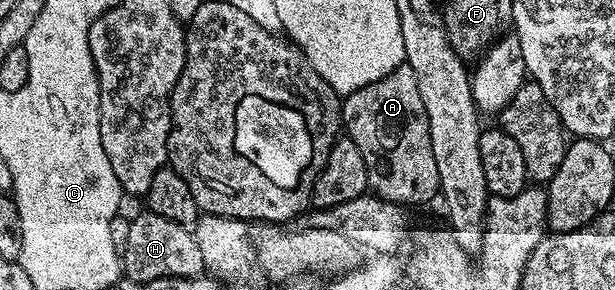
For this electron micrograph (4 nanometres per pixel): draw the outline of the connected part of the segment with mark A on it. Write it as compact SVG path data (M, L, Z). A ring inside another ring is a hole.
M407 62L399 64L386 78L378 78L378 82L370 82L370 86L362 86L362 90L354 90L342 100L342 120L346 125L346 135L352 139L354 146L362 153L362 159L366 161L366 174L368 175L369 189L382 200L388 200L391 204L409 206L419 200L428 200L440 191L440 179L438 178L438 162L434 162L434 150L430 146L430 123L427 122L426 109L422 106L421 95L418 94L418 78L414 78L414 70L410 70Z

